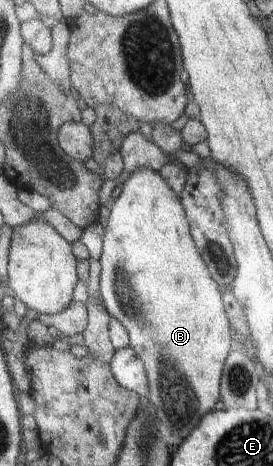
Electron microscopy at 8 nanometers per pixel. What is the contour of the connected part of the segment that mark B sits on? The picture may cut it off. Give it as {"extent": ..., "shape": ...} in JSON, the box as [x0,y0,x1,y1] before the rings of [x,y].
{"extent":[100,167,233,439],"shape":[[[140,167],[137,168],[125,181],[122,182],[122,192],[120,196],[111,202],[111,209],[108,214],[108,222],[106,223],[106,232],[104,235],[104,252],[100,257],[102,263],[102,274],[100,277],[100,293],[105,302],[106,308],[113,318],[117,318],[131,333],[131,347],[137,351],[137,355],[145,361],[147,373],[149,373],[149,391],[146,401],[151,403],[154,412],[152,417],[159,419],[159,426],[169,428],[172,433],[177,433],[182,439],[187,439],[189,433],[201,423],[203,415],[207,415],[209,411],[217,409],[219,399],[222,399],[221,393],[221,375],[225,362],[231,353],[233,347],[233,329],[229,325],[229,317],[223,305],[222,287],[215,281],[212,276],[204,257],[201,255],[200,248],[192,234],[191,224],[181,203],[180,196],[167,185],[167,181],[161,177],[160,171],[153,168]]]}

